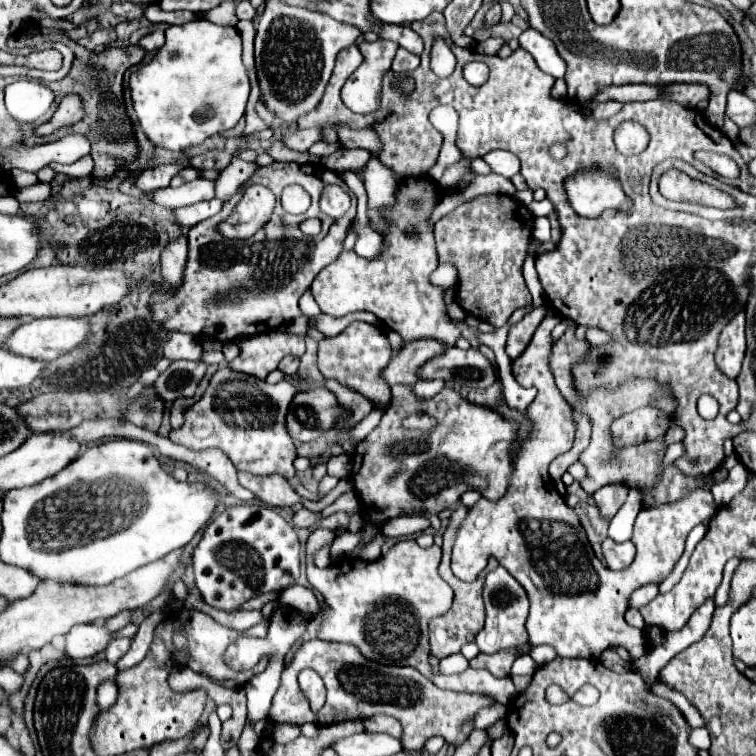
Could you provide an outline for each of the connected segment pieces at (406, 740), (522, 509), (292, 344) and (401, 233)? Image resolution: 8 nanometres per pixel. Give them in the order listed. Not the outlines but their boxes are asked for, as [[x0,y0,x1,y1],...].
[[270,640,494,750],[452,306,718,660],[230,330,304,378],[312,174,462,346]]

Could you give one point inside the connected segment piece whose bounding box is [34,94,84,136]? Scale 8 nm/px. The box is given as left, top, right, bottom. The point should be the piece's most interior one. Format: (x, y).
(70, 109)

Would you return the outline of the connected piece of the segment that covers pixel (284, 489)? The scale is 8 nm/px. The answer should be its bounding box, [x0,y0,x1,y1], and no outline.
[238,472,300,506]

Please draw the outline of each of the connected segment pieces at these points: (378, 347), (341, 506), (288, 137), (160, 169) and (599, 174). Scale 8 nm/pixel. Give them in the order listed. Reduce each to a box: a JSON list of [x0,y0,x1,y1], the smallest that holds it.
[[318,322,392,406],[320,492,360,520],[282,126,322,152],[134,164,182,192],[566,170,633,218]]

